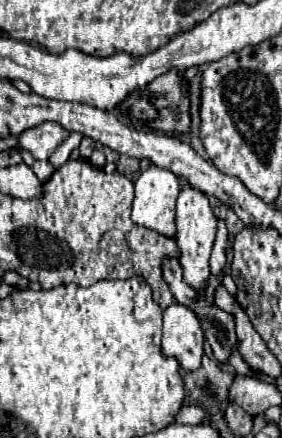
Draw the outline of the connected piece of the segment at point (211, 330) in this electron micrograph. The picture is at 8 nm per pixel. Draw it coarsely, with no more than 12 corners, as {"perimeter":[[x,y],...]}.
{"perimeter":[[165,259],[163,279],[177,303],[201,321],[221,365],[237,343],[233,315],[185,285],[177,259]]}

